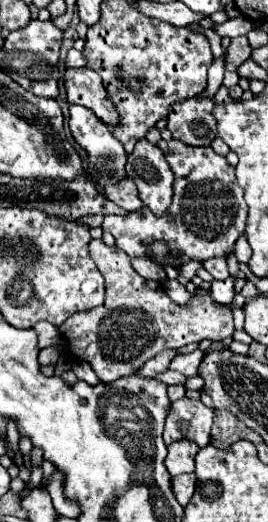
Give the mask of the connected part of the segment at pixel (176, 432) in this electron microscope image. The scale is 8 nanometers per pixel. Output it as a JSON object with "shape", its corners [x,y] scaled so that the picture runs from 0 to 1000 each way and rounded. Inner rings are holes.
{"shape":[[[664,764],[642,768],[642,780],[619,795],[612,818],[612,849],[634,852],[649,845],[724,845],[739,856],[769,856],[784,845],[784,814],[799,787],[776,784],[754,768],[724,764]]]}

